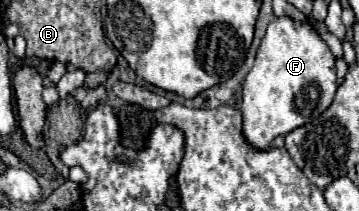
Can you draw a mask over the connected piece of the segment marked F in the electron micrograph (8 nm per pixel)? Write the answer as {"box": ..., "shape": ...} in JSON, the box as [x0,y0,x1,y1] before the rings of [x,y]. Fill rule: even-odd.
{"box":[242,18,336,150],"shape":[[[292,18],[270,22],[256,54],[256,62],[244,80],[242,96],[242,134],[246,142],[260,150],[268,148],[278,136],[318,118],[336,94],[336,68],[328,44],[310,28],[310,24]]]}

